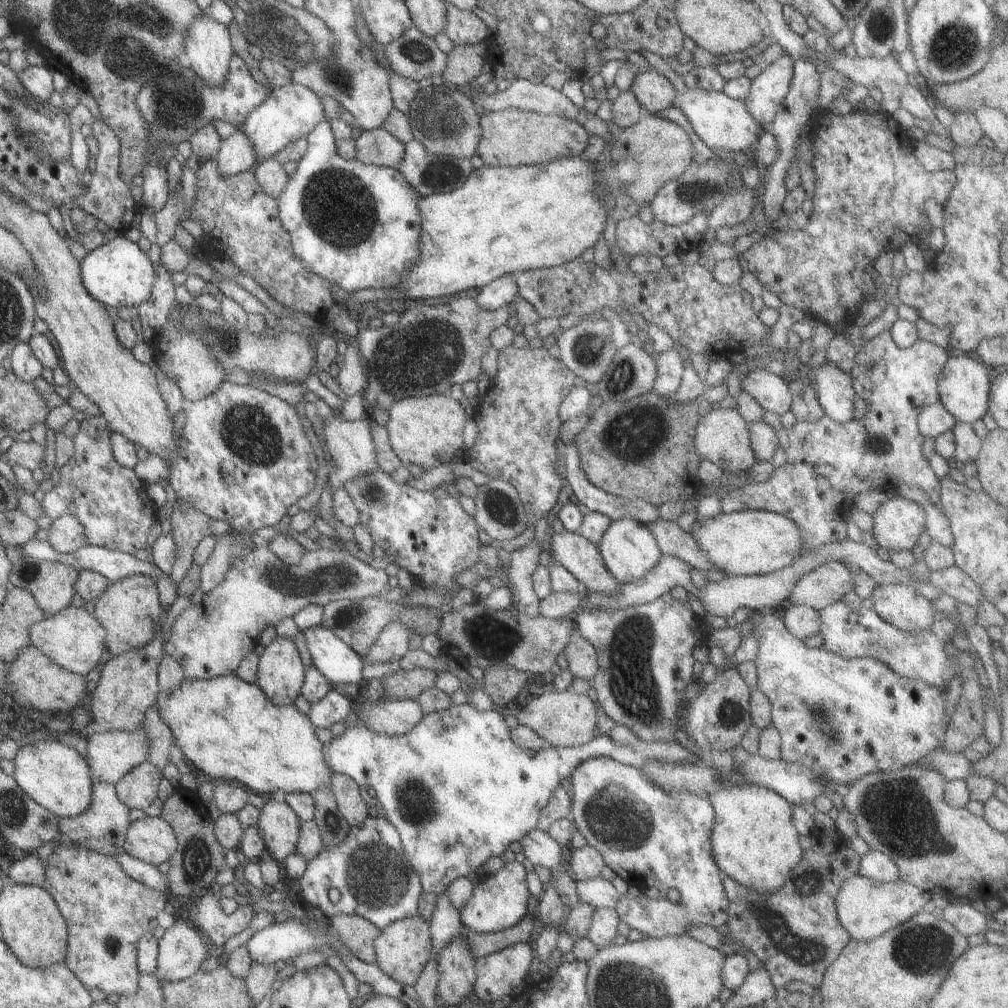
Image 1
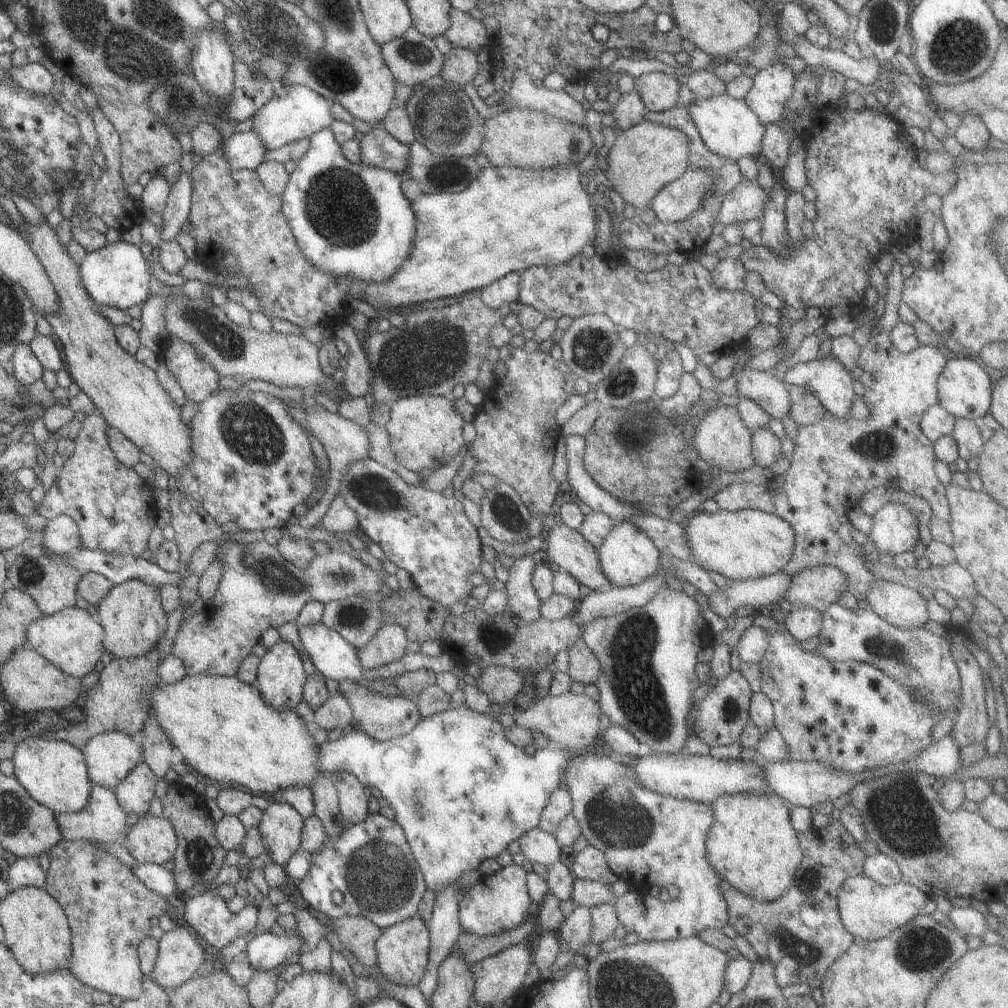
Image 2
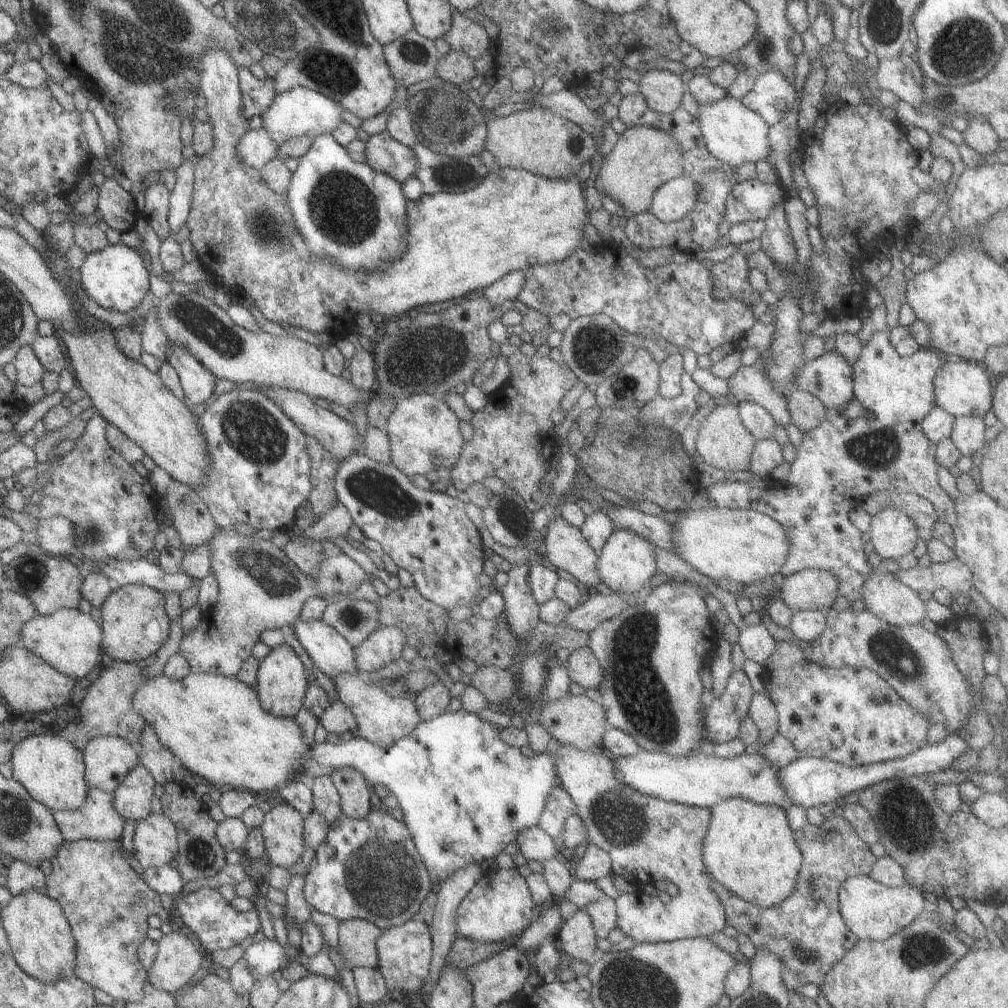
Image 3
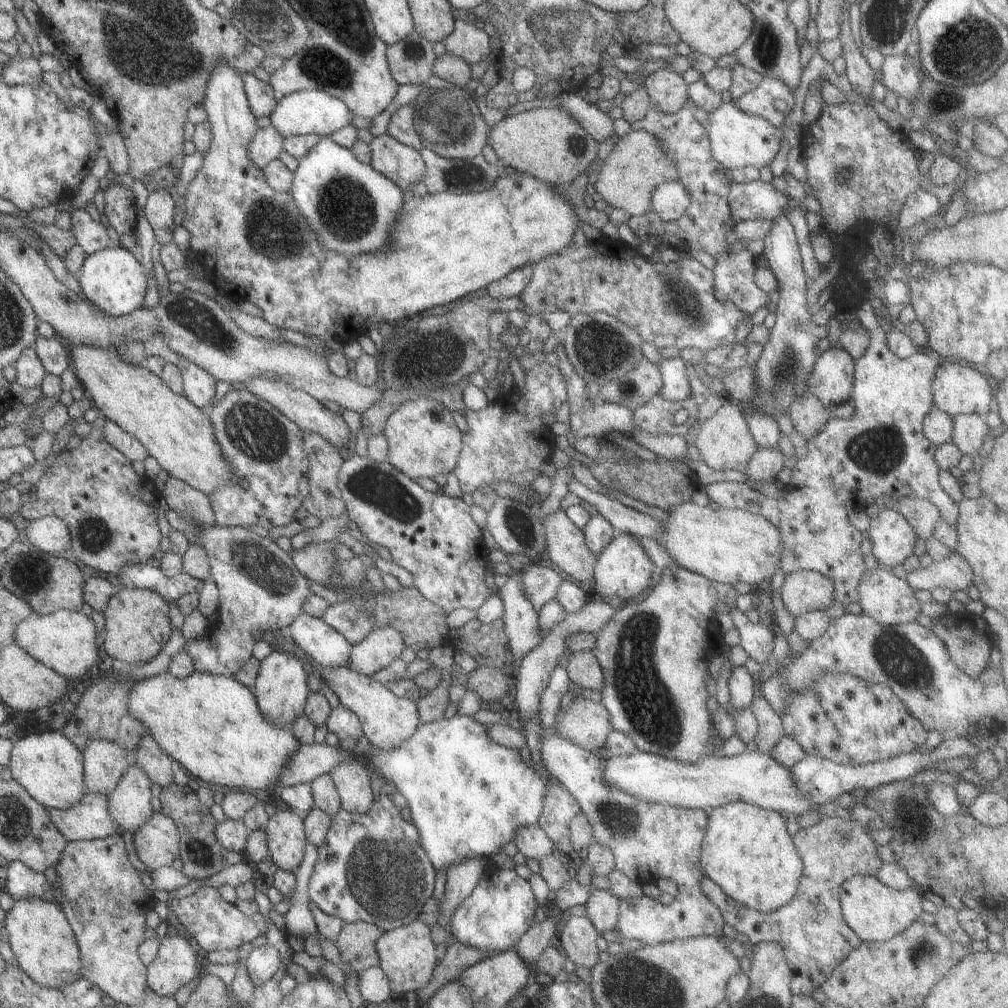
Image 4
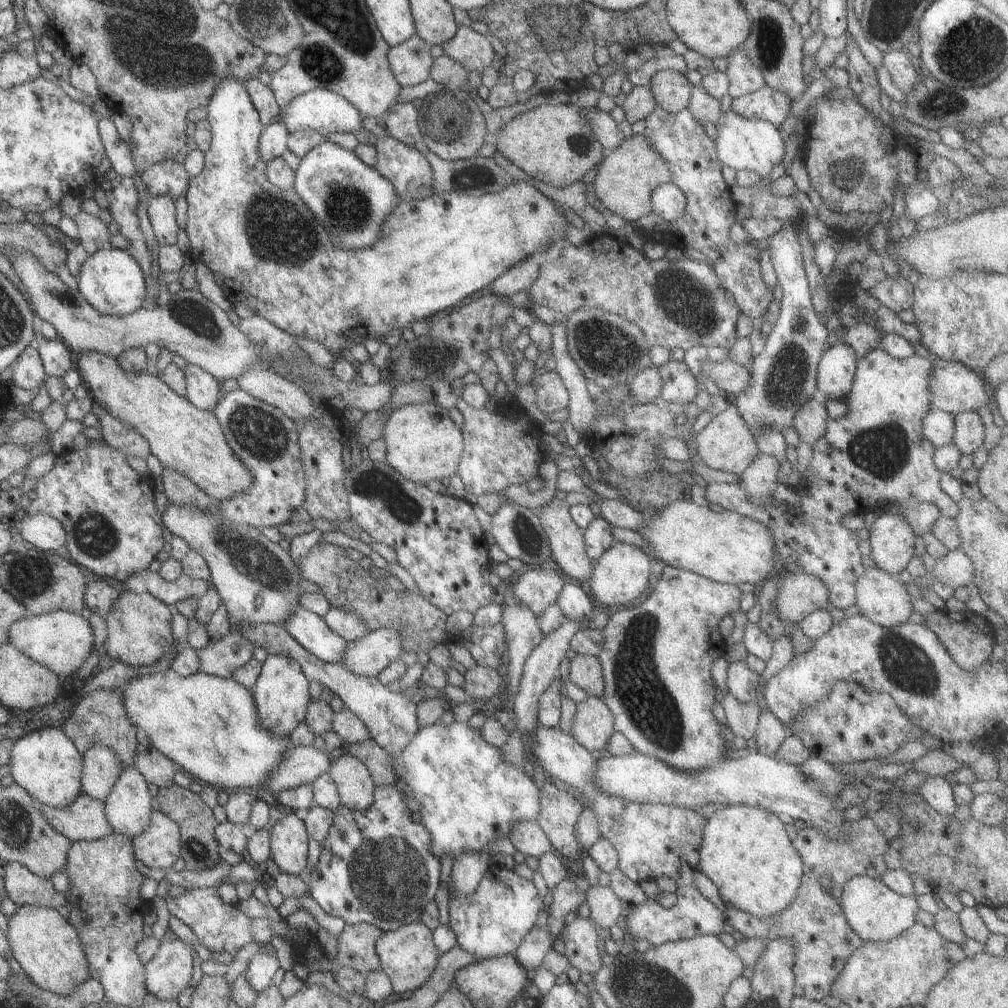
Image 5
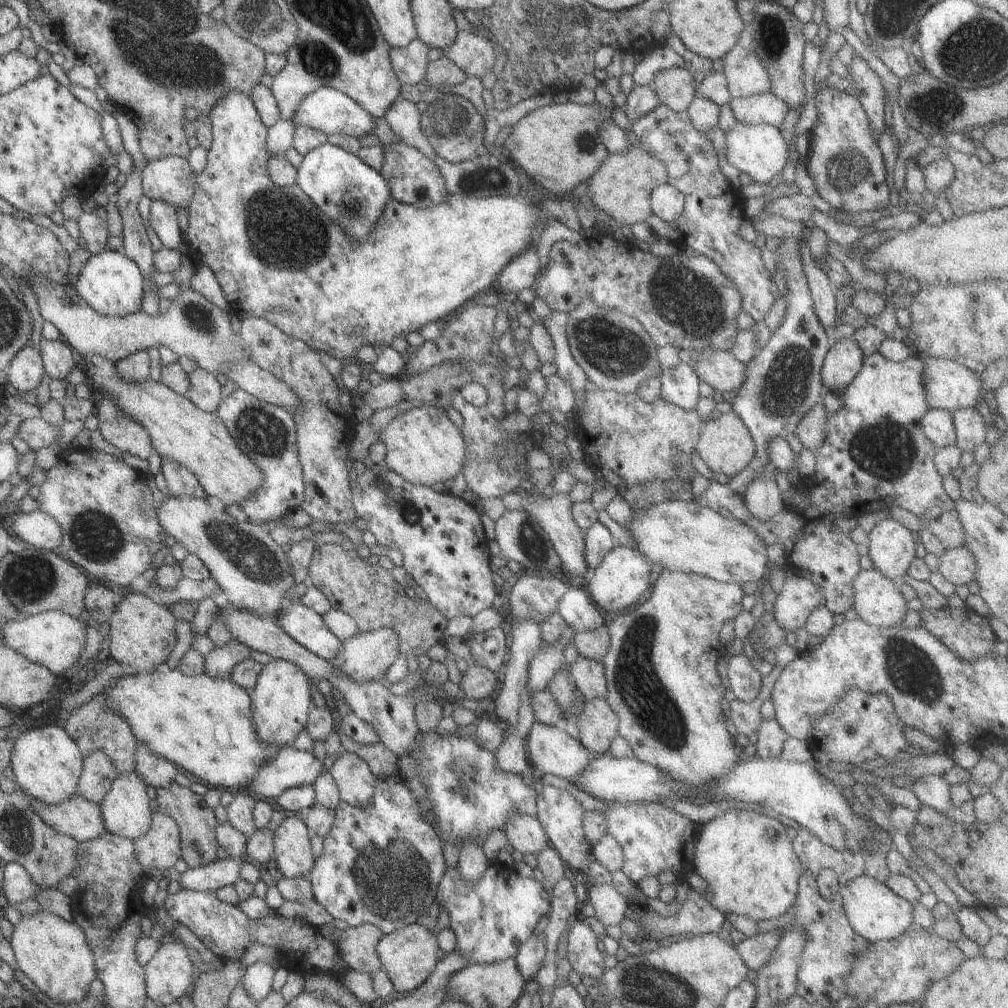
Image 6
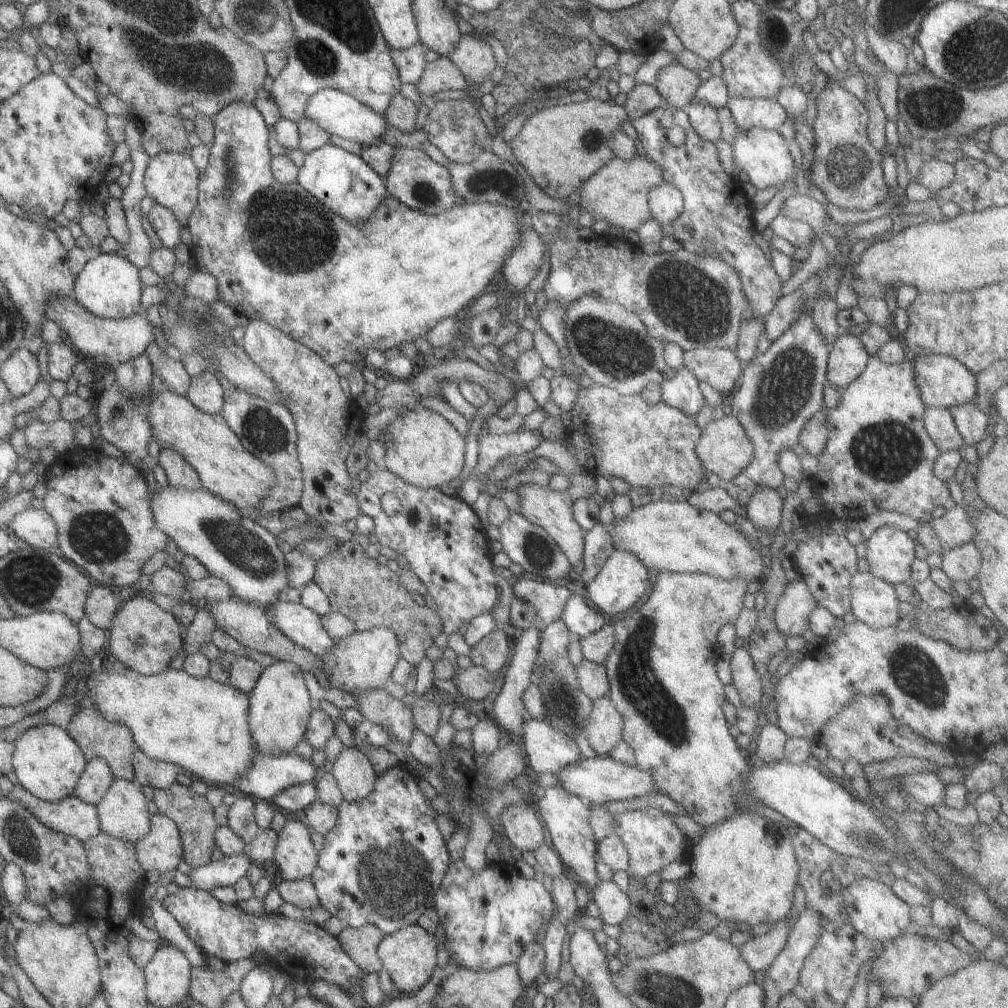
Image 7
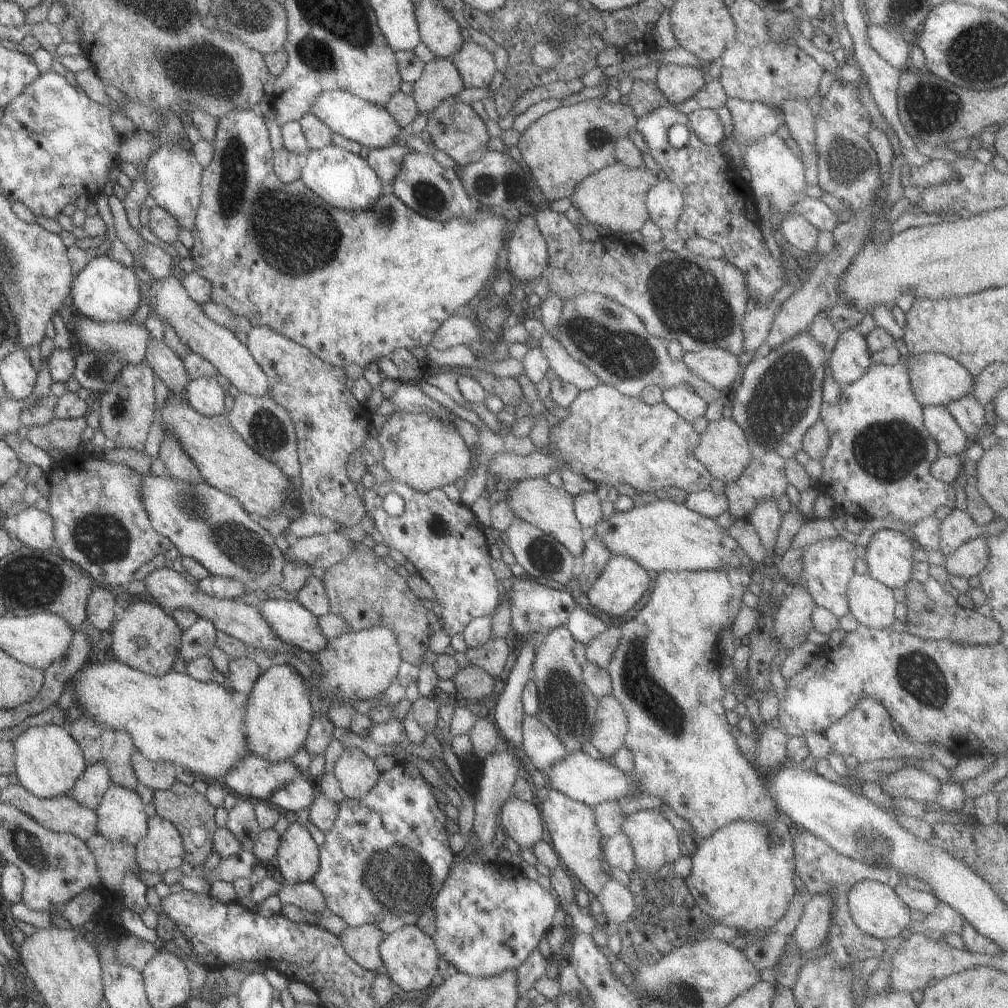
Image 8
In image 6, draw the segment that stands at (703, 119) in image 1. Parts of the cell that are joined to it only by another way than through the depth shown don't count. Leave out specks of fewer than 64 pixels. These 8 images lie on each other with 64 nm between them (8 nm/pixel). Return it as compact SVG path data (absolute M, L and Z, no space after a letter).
M735 121L735 126L730 128L726 135L726 158L730 165L746 173L753 182L769 183L776 175L780 175L786 164L788 164L790 141L787 141L781 133L779 127L773 127L760 123L757 125L747 125Z

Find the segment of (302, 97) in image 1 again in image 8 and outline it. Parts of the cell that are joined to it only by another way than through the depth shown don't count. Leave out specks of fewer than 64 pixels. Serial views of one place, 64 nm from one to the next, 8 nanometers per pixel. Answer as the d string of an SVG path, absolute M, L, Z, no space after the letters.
M340 89L321 92L309 112L318 117L324 124L327 124L333 133L354 142L359 142L361 145L369 148L389 147L396 142L396 138L402 132L402 127L385 107L379 107L373 102L365 101L359 96L341 91Z

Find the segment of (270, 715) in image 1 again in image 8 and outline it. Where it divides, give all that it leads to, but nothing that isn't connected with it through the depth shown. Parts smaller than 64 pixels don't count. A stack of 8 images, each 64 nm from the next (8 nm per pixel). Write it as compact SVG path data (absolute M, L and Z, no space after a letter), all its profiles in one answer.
M90 659L86 666L75 672L72 681L75 681L75 700L82 713L88 715L99 727L127 732L136 750L148 760L170 761L180 765L181 770L192 772L197 778L208 776L222 780L249 752L243 731L245 708L236 703L228 688L213 680L199 681L174 670L162 676L154 676L130 668L116 659L99 659L95 663Z

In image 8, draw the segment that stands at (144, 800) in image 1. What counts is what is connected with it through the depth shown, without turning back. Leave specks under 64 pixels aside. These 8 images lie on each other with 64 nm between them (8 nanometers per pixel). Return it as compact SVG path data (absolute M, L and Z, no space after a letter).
M112 783L95 808L96 834L129 845L140 842L148 828L144 805L135 790Z

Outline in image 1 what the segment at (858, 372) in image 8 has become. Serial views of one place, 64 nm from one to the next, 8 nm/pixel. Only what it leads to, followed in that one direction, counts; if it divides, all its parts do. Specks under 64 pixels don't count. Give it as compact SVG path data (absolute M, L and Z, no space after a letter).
M825 362L822 366L810 369L805 377L812 383L826 415L841 423L854 419L857 392L850 374L835 364Z

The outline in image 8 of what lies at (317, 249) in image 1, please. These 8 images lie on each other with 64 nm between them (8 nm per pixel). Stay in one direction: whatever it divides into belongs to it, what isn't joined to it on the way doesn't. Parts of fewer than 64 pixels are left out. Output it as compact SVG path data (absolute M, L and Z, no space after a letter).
M332 143L321 149L310 150L306 158L303 158L299 179L323 201L350 214L354 211L365 211L387 190L365 158Z

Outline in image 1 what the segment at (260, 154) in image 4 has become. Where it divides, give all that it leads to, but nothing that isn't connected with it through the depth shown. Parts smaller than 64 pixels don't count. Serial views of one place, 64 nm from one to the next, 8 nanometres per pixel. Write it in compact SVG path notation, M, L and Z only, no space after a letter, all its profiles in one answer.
M236 131L226 139L222 139L213 158L219 171L224 176L232 176L242 171L250 171L258 160L246 133Z

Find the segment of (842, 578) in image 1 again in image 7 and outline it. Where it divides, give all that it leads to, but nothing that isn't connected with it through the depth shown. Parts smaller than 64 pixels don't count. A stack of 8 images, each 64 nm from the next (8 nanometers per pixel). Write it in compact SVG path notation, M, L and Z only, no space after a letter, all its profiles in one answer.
M798 579L788 582L774 609L778 632L786 639L790 636L803 636L809 629L810 613L816 607L816 599L804 581Z

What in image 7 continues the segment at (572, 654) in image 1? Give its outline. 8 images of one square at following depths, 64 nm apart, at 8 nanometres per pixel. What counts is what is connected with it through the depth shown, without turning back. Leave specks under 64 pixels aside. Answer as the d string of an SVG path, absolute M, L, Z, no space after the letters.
M582 659L580 664L575 666L575 673L582 692L592 700L606 697L609 693L610 683L607 672L601 664Z

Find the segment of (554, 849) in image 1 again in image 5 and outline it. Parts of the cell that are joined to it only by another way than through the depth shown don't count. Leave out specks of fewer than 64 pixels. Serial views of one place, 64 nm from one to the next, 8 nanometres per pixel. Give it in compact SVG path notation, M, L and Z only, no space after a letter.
M520 821L511 826L507 836L514 848L525 857L540 857L553 848L537 821Z

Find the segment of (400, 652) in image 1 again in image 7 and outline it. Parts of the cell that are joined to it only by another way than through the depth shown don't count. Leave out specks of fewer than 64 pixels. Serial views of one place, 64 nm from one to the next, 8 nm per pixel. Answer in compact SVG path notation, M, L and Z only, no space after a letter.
M374 627L372 630L354 631L334 641L333 647L321 656L323 670L330 687L339 688L351 695L361 695L372 689L385 688L396 663L401 659L399 642L393 630Z

